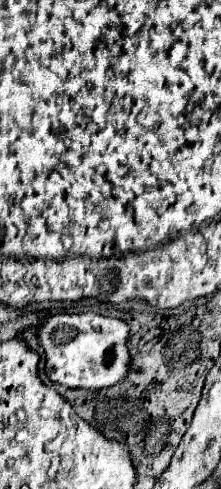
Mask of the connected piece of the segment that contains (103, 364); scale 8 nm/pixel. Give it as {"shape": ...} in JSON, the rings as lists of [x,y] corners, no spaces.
{"shape":[[[55,314],[37,328],[37,340],[45,350],[45,374],[51,382],[69,388],[107,388],[125,378],[129,370],[129,324],[117,318],[85,314]]]}

